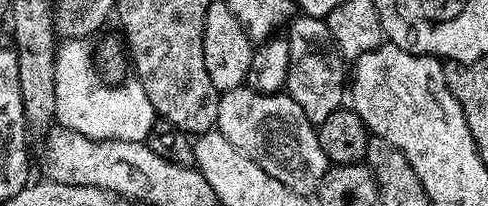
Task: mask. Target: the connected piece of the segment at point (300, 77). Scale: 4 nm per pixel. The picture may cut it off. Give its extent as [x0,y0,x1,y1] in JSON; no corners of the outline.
[286,16,346,124]

